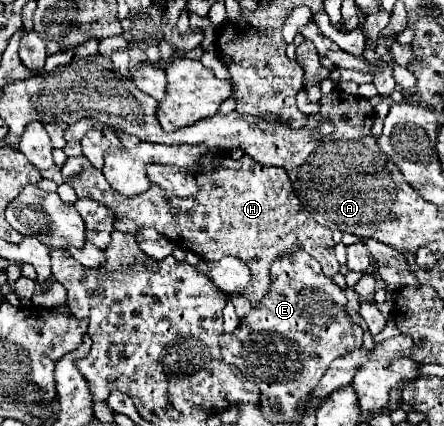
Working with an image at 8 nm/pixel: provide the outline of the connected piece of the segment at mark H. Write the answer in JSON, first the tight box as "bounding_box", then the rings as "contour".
{"bounding_box":[62,155,340,303],"contour":[[[82,155],[74,159],[70,157],[62,167],[62,175],[64,181],[74,187],[78,197],[94,199],[112,209],[116,215],[114,229],[118,231],[134,235],[140,227],[154,227],[176,247],[188,249],[204,261],[216,261],[224,255],[232,255],[248,263],[252,281],[240,295],[252,303],[260,302],[268,293],[270,263],[284,253],[310,253],[326,269],[326,277],[334,277],[340,271],[340,263],[334,255],[332,231],[322,227],[312,213],[302,209],[302,203],[282,167],[260,165],[246,155],[240,159],[214,157],[212,167],[222,169],[204,173],[198,163],[198,191],[184,199],[164,193],[158,185],[150,185],[150,189],[138,197],[122,197],[122,193],[110,189],[104,175]]]}

